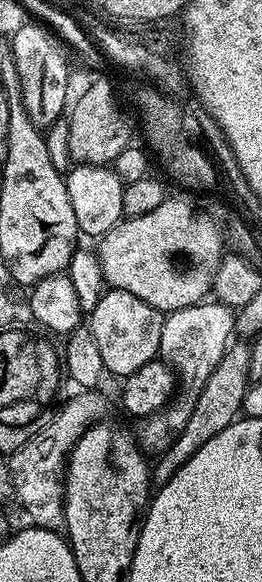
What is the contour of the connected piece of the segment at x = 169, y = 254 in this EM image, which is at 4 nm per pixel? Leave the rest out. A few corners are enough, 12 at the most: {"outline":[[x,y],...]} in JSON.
{"outline":[[169,194],[98,239],[105,284],[165,313],[205,302],[226,232]]}

